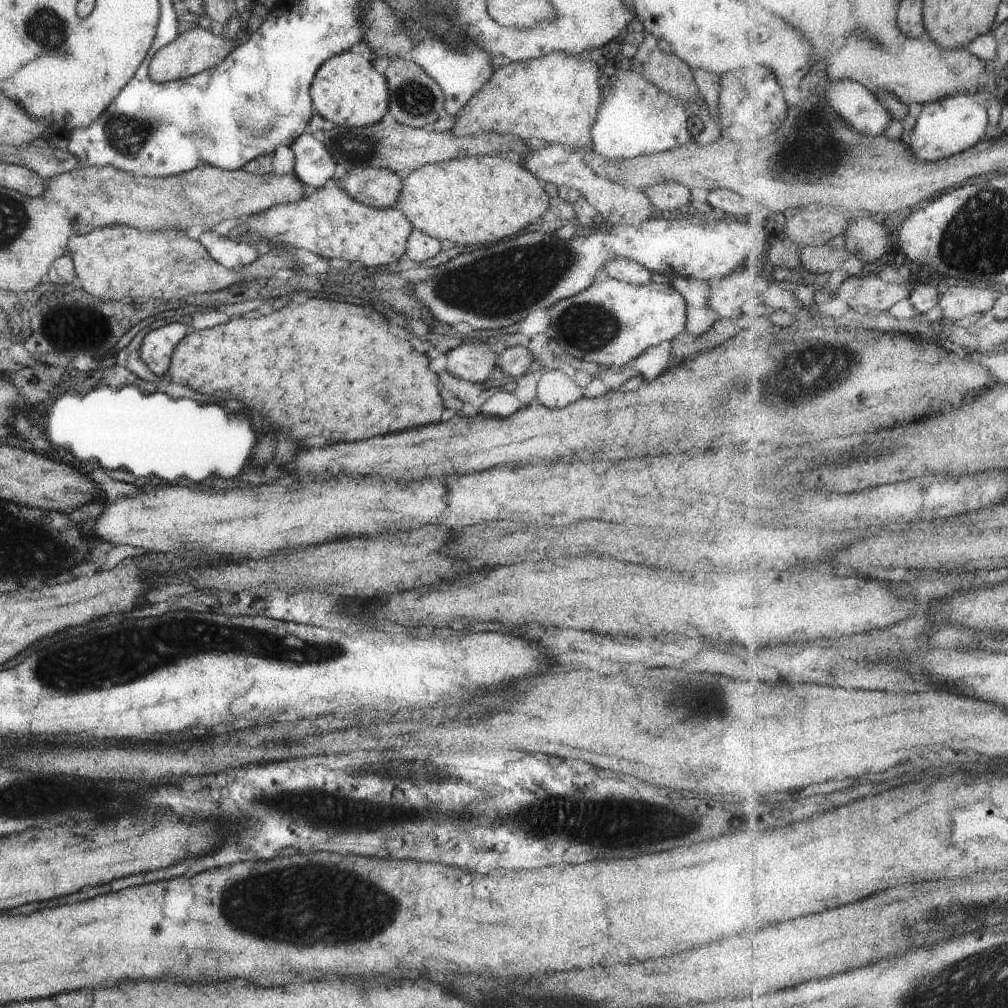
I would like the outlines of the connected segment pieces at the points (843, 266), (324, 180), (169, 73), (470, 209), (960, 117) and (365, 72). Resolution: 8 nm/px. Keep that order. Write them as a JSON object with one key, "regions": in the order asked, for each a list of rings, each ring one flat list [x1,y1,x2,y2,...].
{"regions":[[[825,245,802,247,802,263,806,270,815,274,842,271,851,277,863,274,864,263,845,248,837,249]],[[302,133,288,148,293,150,295,156,292,170,303,185,317,189,330,183,337,164,319,140]],[[198,25,185,30,185,32,178,32,174,40,155,52,149,62,147,76,149,76,149,80,159,83,185,79,187,76,195,75,223,60,233,49,234,41,233,37,221,36,216,28,203,30]],[[500,154,438,161,415,168,402,176,394,208,409,220,412,229,417,229,426,236,439,241,446,239,454,245,479,246,509,239,528,224,539,222,548,209,548,196,542,185,512,157]],[[957,92,950,98,923,105,914,129,901,139,915,152,919,160,926,162,938,162,974,148,986,139,985,132,989,124,988,106,979,102,978,95,977,92]],[[343,51,325,60,315,72,310,87,314,111,327,125,360,128,380,122,388,115,388,91,384,77,375,71,372,61,359,54]]]}

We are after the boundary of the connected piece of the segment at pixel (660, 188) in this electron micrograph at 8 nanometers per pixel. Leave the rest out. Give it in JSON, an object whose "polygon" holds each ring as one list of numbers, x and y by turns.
{"polygon":[[662,181,643,188,654,209,658,212,687,209,689,190,676,181]]}

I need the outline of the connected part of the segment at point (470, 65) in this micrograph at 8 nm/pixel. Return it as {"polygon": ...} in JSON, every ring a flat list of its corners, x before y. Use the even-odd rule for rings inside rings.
{"polygon":[[405,20,405,30,413,36,417,42,412,50,408,52,408,59,415,62,429,76,443,92,443,108,450,116,457,115,457,112,464,108,471,97,487,83,489,76,493,74,495,61,490,59,479,46,469,43,465,48,453,48,439,40,435,34,431,34,427,28,413,20]]}

